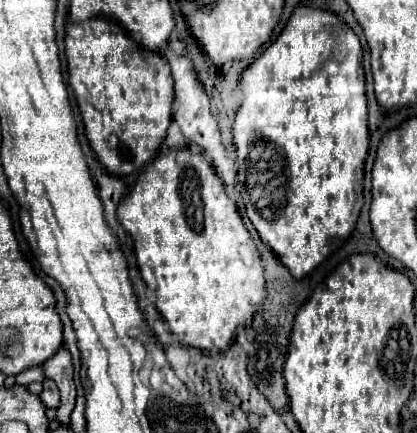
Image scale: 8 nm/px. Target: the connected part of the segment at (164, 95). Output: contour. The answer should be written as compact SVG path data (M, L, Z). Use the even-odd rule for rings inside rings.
M90 17L80 23L68 23L64 43L66 43L68 79L70 87L74 89L76 105L80 109L90 147L96 151L100 163L114 175L130 175L142 171L142 167L156 155L158 147L162 147L172 117L174 85L172 75L168 73L168 61L164 61L164 57L158 51L148 51L136 41L132 41L128 31L110 17L108 19ZM108 135L118 137L116 149L108 149L106 145Z

